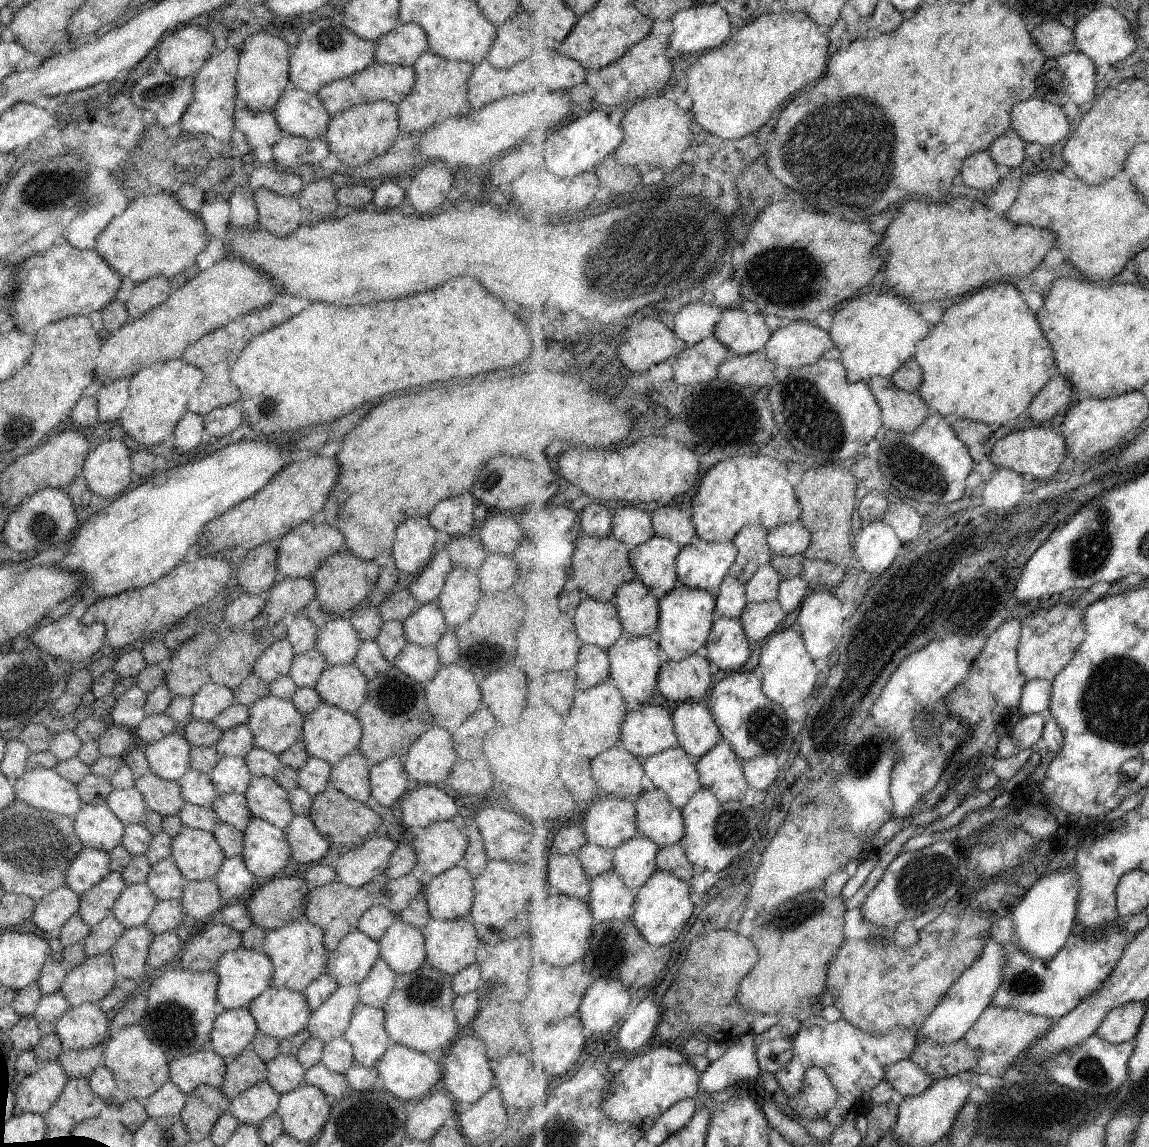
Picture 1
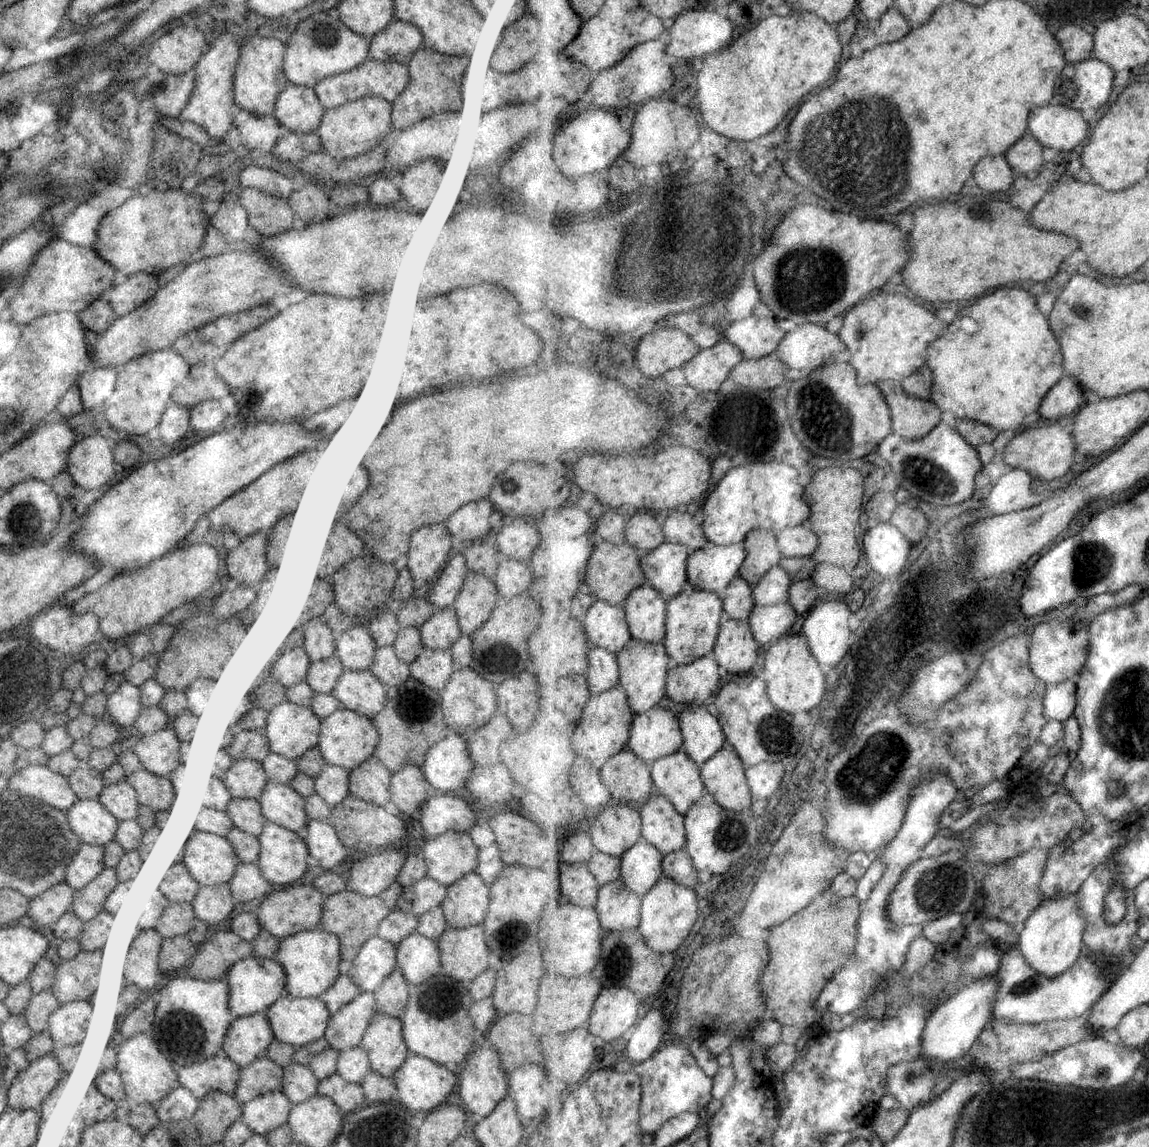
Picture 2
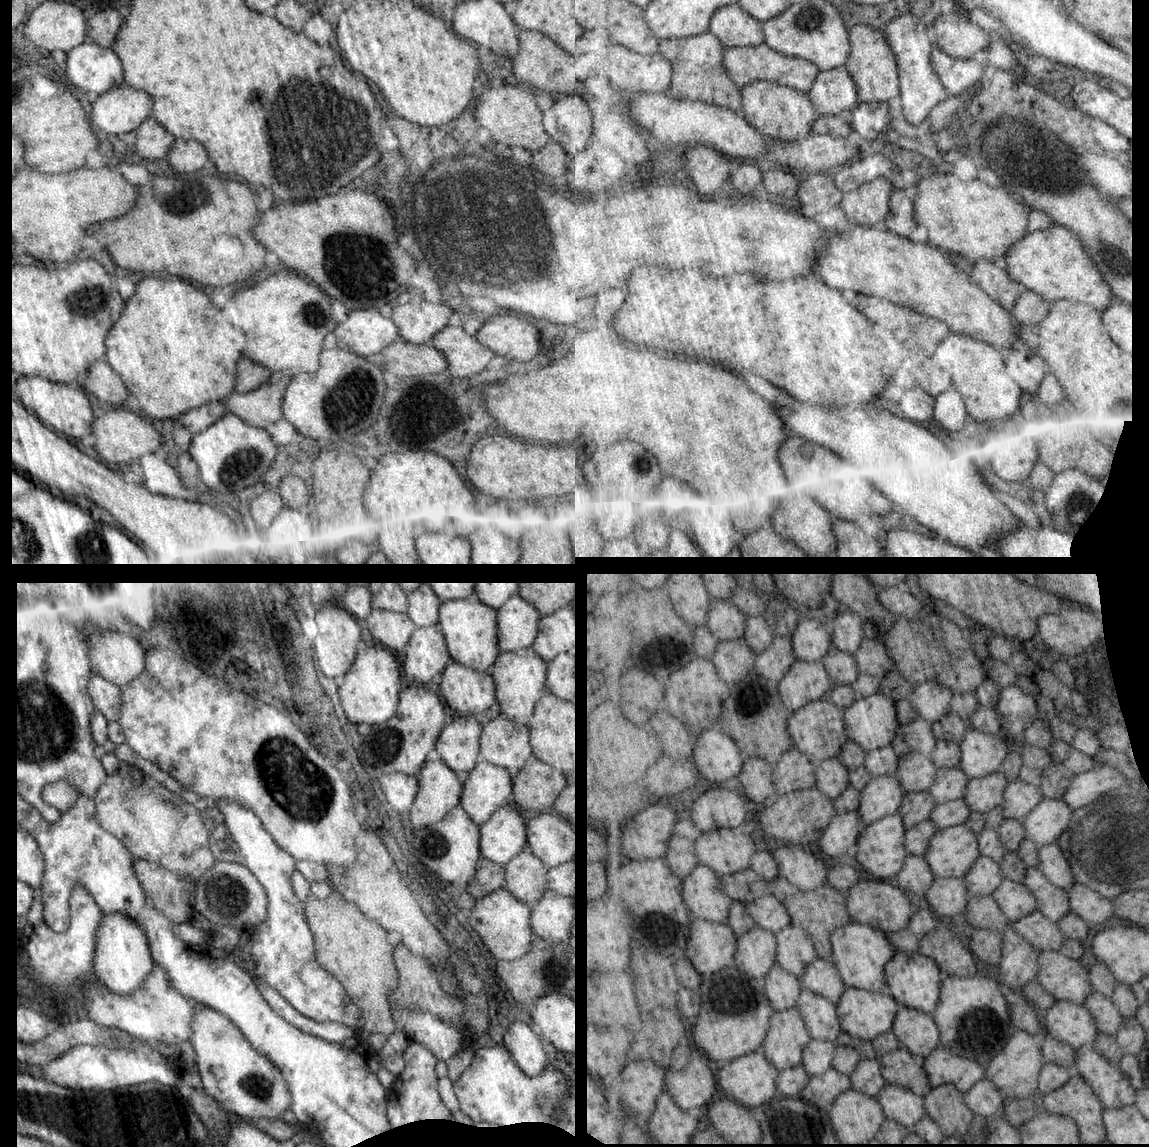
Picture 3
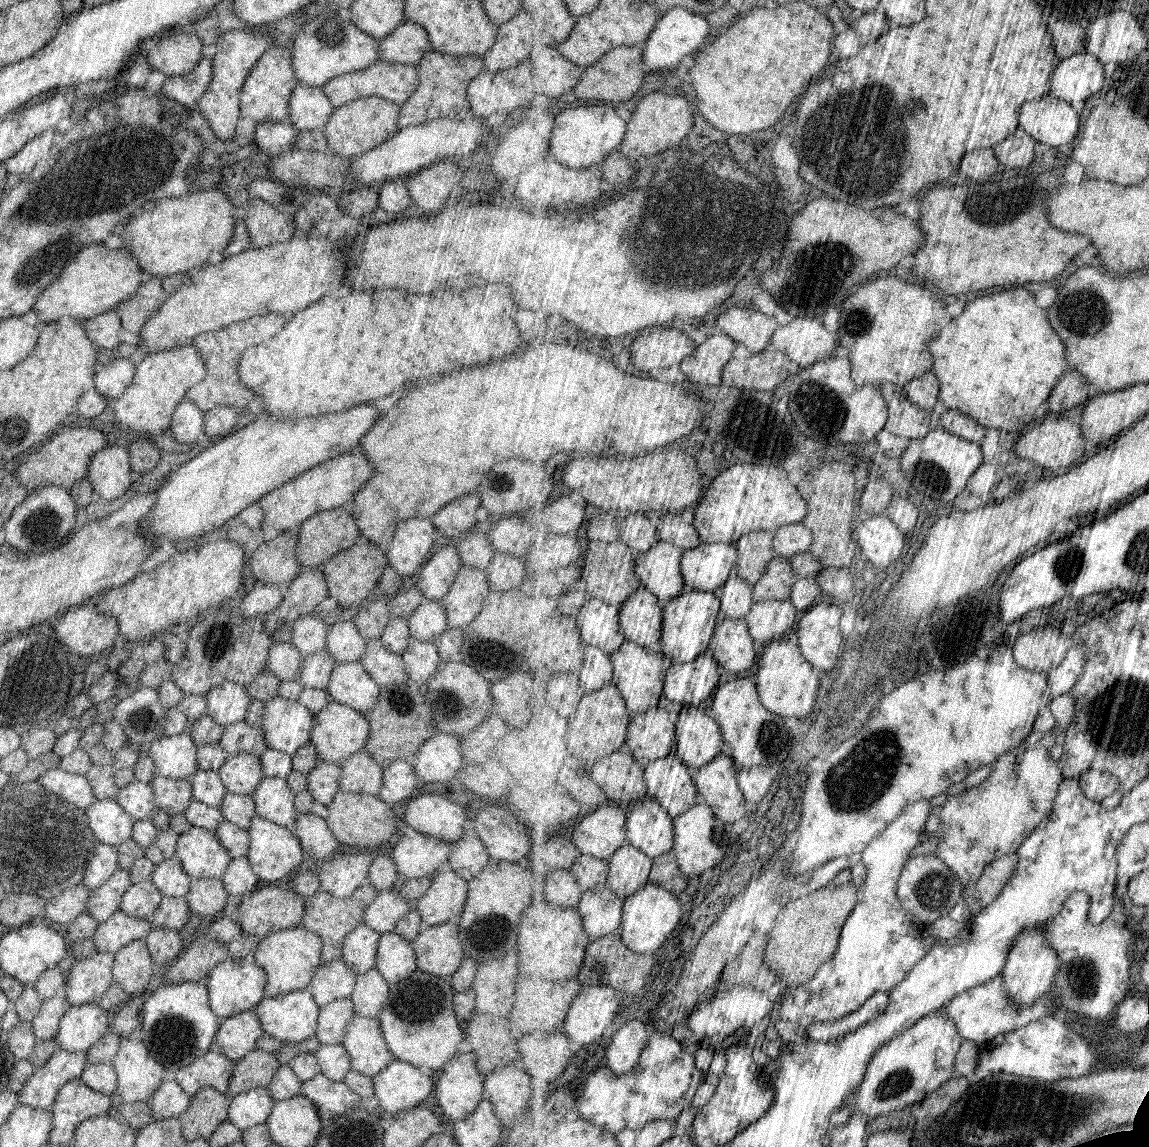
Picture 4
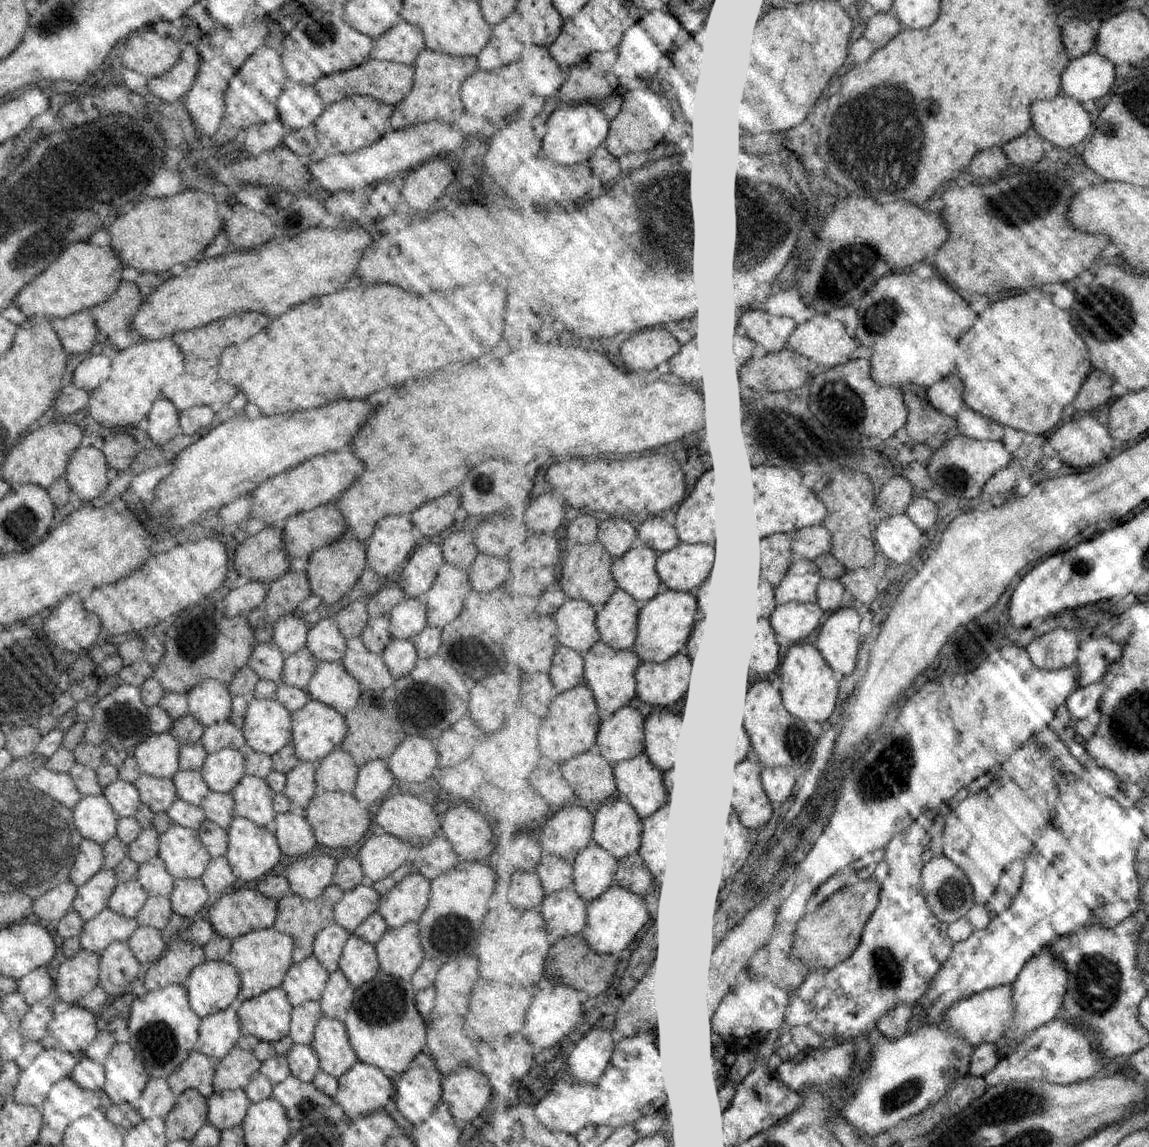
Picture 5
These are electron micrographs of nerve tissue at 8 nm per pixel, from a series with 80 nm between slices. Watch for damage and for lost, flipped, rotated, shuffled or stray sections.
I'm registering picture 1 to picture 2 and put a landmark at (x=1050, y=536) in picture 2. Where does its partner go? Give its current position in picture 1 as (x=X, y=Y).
(x=1042, y=533)

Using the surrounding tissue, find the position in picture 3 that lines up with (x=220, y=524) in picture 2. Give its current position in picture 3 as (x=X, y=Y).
(x=887, y=515)

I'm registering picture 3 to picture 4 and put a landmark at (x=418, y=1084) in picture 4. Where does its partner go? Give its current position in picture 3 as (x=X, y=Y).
(x=734, y=1082)

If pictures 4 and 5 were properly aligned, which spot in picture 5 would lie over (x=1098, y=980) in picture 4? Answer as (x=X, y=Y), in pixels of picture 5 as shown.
(x=1116, y=981)

